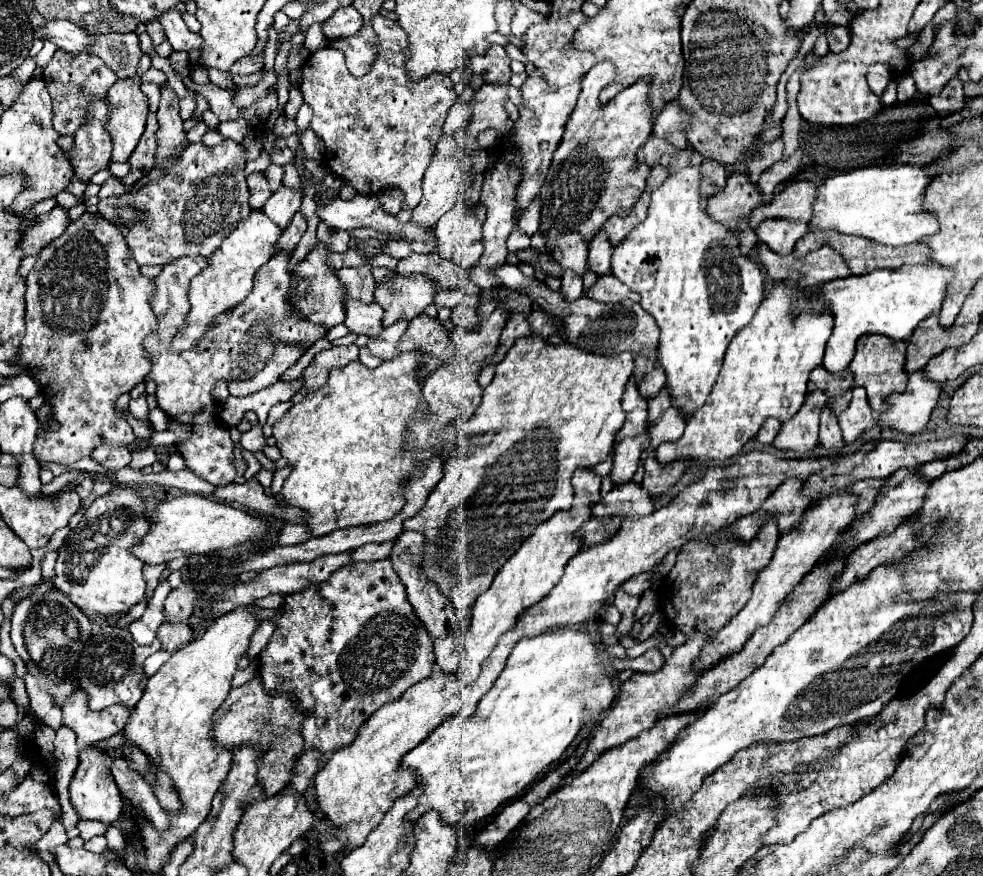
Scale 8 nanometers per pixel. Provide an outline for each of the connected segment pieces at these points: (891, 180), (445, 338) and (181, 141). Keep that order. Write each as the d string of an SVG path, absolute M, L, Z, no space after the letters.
M912 164L870 166L870 168L860 168L860 170L832 176L820 186L820 196L814 204L814 218L810 220L810 228L834 228L844 234L864 236L864 238L870 238L870 240L876 240L882 244L890 244L890 246L900 246L900 244L910 244L910 242L922 240L940 230L938 220L934 220L932 212L924 210L924 202L922 202L922 198L926 194L926 186L930 182L932 182L932 178L924 172L924 168L912 166Z
M426 314L416 316L410 320L410 326L404 334L404 338L398 344L398 350L414 350L414 352L430 352L426 362L448 362L452 360L452 348L450 348L450 334L442 326L438 318L430 318Z
M168 82L160 86L162 98L160 98L160 108L156 112L160 128L156 132L158 138L158 150L156 150L156 166L164 166L166 158L170 154L176 154L178 150L188 146L186 132L184 132L184 122L180 118L180 106L178 106L178 96L170 88Z

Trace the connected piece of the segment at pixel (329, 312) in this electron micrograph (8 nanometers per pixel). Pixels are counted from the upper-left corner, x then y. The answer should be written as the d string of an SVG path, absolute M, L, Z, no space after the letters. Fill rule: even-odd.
M318 242L314 246L314 250L294 270L294 282L290 286L290 296L292 296L292 300L296 300L296 306L302 308L304 316L308 316L316 324L324 324L324 326L332 328L332 326L344 322L344 318L346 318L346 312L344 312L346 286L338 280L336 270L332 266L328 266L328 262L326 262L328 254L332 254L332 252L328 250L326 244ZM301 283L306 285L306 289L301 289Z

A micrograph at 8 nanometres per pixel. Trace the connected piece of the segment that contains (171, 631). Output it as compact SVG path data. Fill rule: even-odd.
M186 620L164 622L158 628L158 638L162 640L162 650L176 650L176 648L186 646L192 640L192 628Z

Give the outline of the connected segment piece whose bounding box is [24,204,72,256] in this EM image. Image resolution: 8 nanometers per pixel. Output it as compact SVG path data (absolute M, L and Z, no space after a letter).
M60 204L56 208L52 208L48 214L42 214L38 218L38 222L28 230L28 236L24 236L24 248L28 248L28 252L24 252L24 256L38 254L46 244L60 238L66 232L70 222L72 220L68 216L68 208L64 208Z

